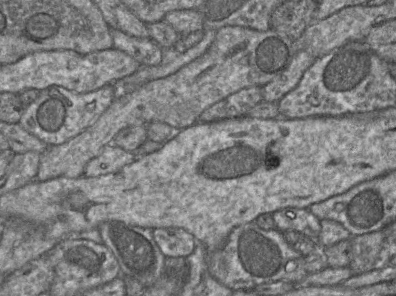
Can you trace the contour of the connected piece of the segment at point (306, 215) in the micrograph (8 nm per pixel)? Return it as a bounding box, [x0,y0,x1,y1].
[271,208,321,240]

